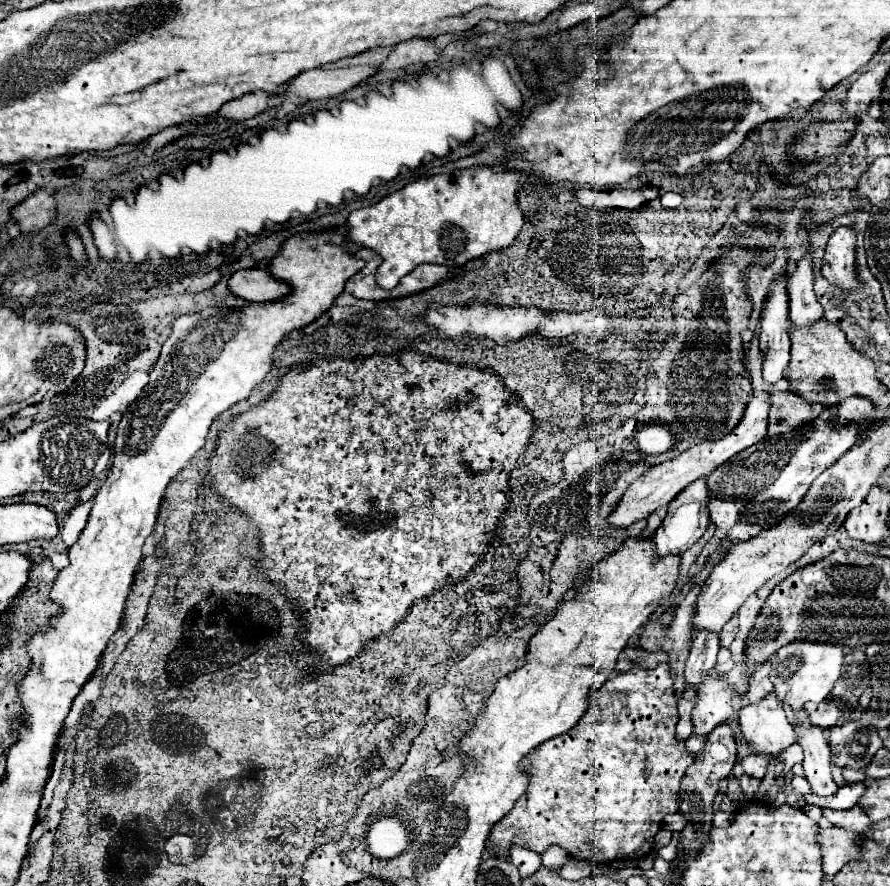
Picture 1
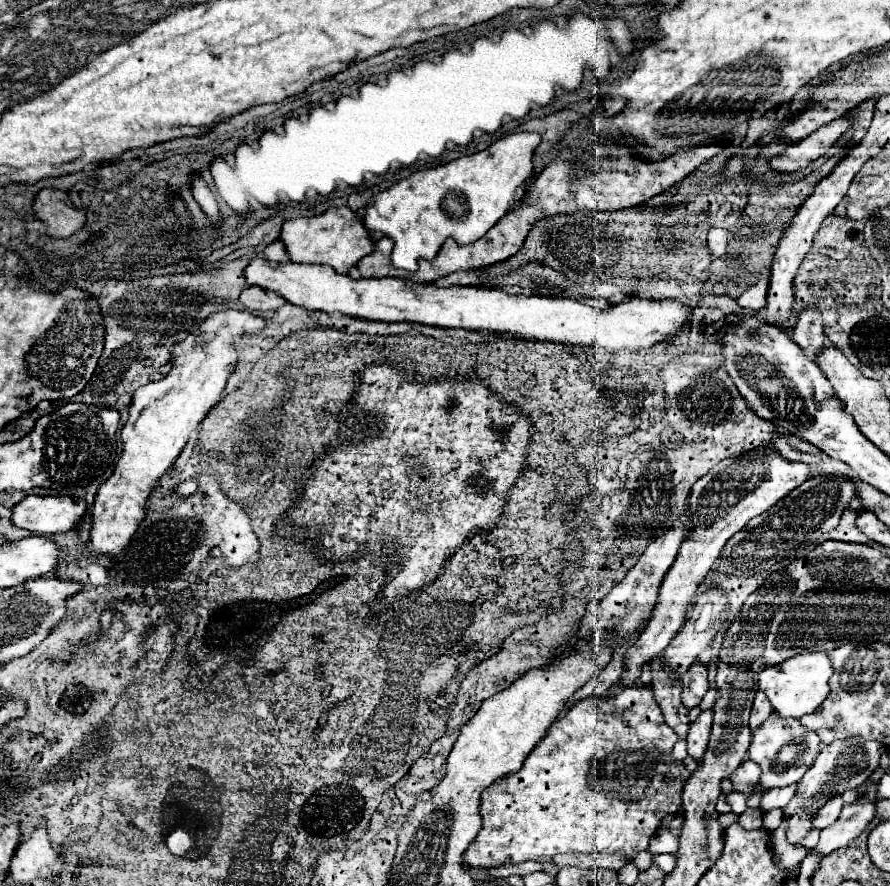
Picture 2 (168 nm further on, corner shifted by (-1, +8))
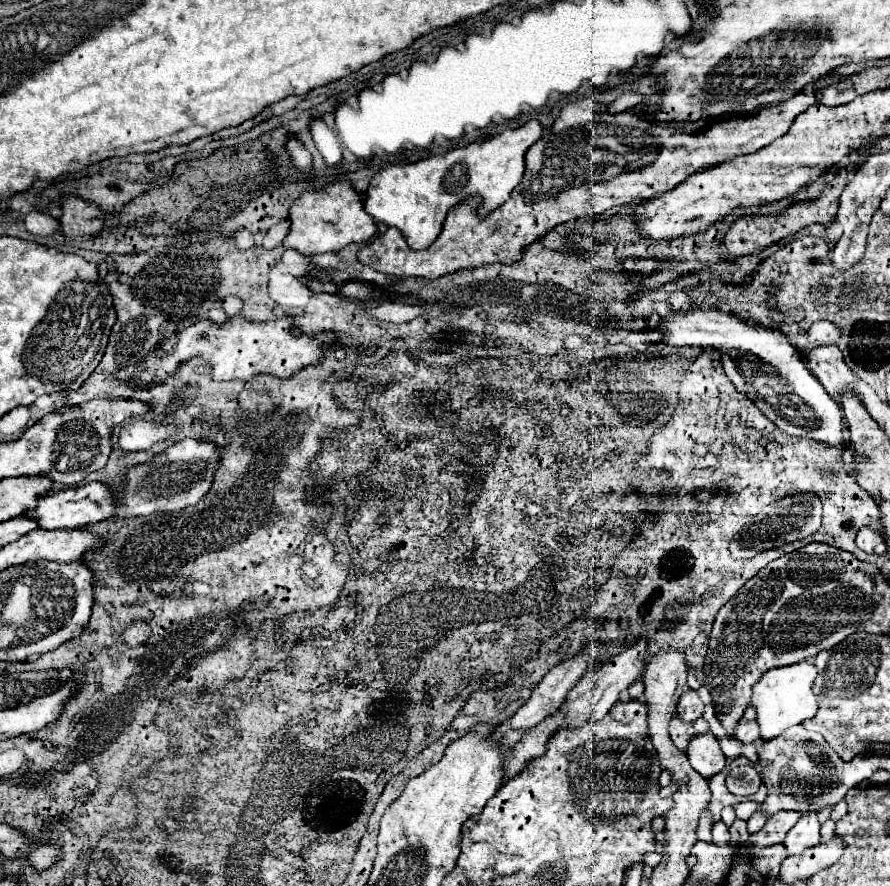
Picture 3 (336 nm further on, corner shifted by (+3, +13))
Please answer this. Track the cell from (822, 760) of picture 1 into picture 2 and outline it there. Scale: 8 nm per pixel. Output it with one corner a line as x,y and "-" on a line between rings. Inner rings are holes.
841,796
829,798
829,802
811,818
811,828
815,828
815,830
829,828
833,822
837,822
841,808
843,808
843,798

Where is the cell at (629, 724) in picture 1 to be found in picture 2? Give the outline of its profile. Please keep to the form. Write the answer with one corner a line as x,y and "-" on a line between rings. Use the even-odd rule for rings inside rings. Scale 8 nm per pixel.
637,686
623,688
609,698
605,708
601,708
603,704
605,700
595,696
577,702
565,716
553,722
553,728
549,728
541,744
533,748
517,774
511,774
483,792
479,806
483,826
469,846
469,852
465,852
465,866
497,868
525,860
549,862
557,852
619,852
627,858
635,858
641,850
647,850
661,820
681,808
683,778
687,778
689,772
681,762
671,758
677,734
665,724
653,690

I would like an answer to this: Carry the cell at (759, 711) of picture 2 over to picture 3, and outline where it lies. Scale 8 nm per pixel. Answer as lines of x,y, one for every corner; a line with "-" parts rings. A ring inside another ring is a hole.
749,705
745,709
745,713
743,713
743,717
741,717
739,725
737,725
737,729
733,731
735,739
739,739
743,743
753,743
753,741
759,739
759,723
757,723
755,715
757,715
757,711

